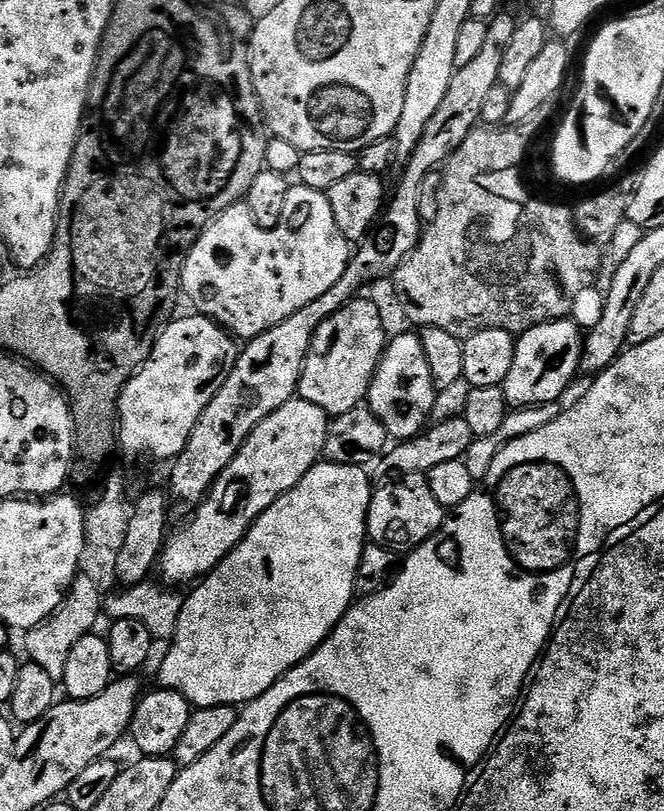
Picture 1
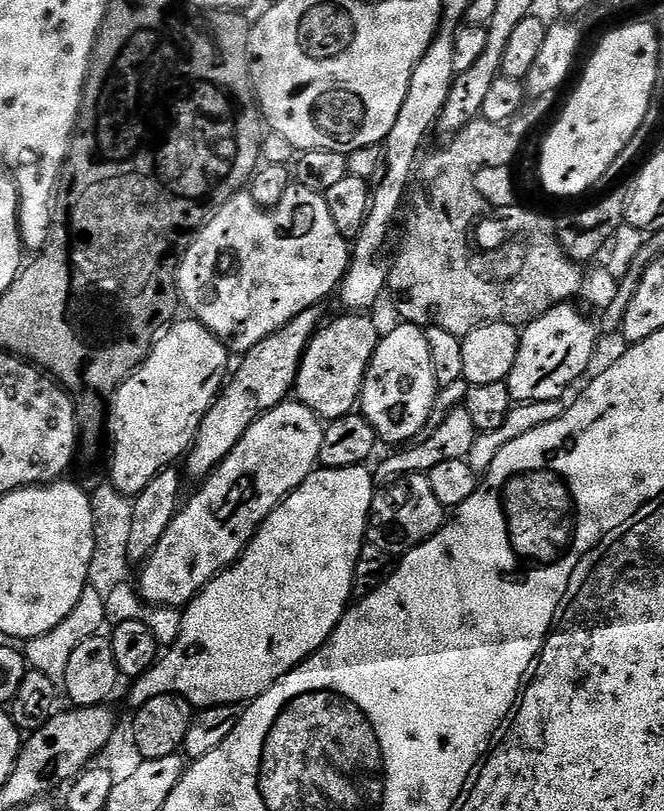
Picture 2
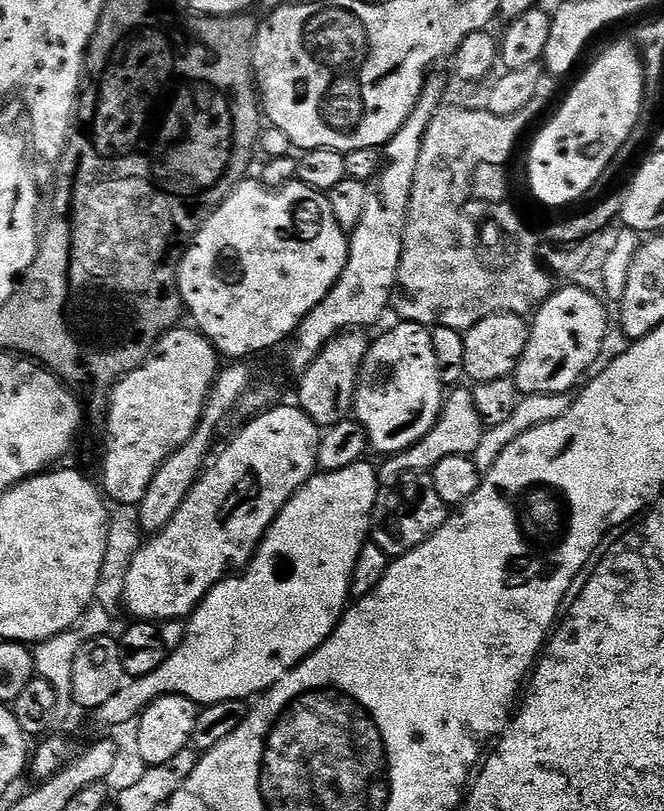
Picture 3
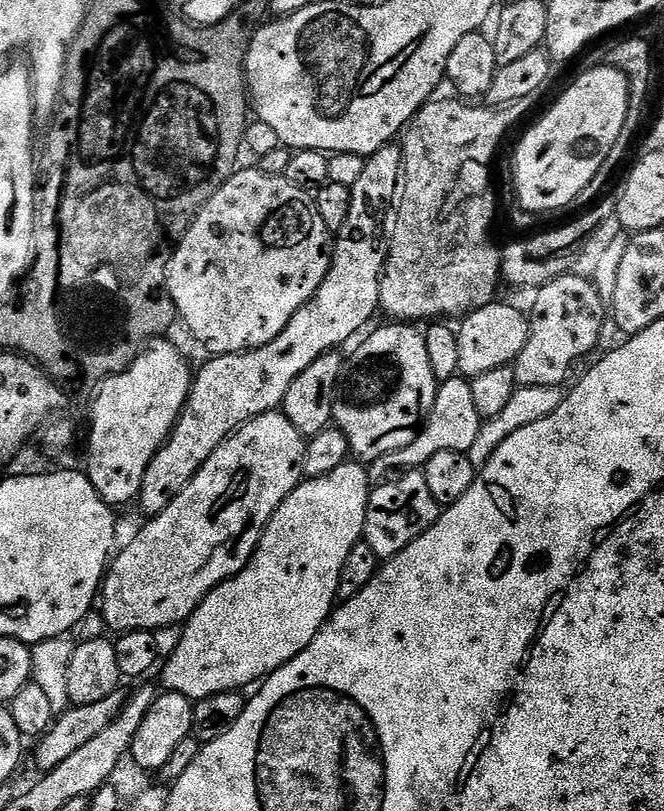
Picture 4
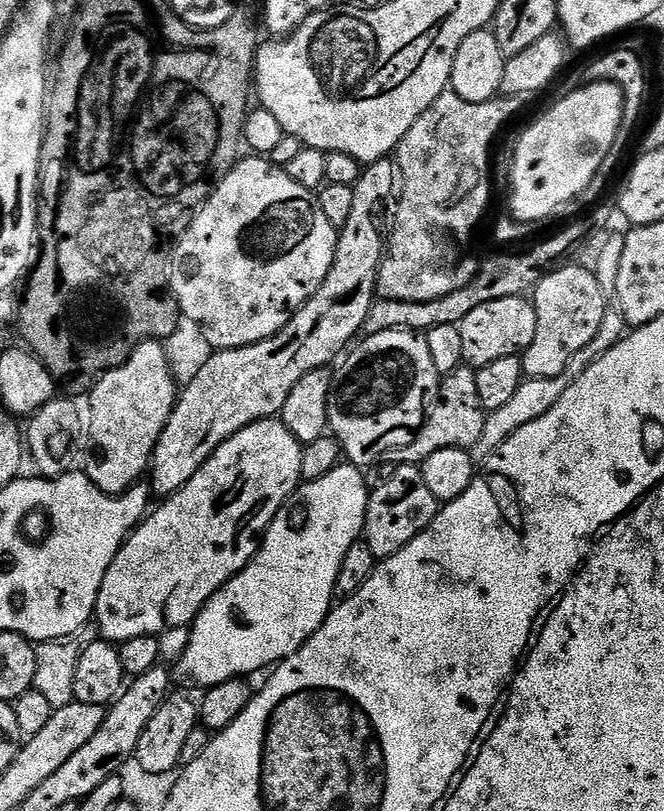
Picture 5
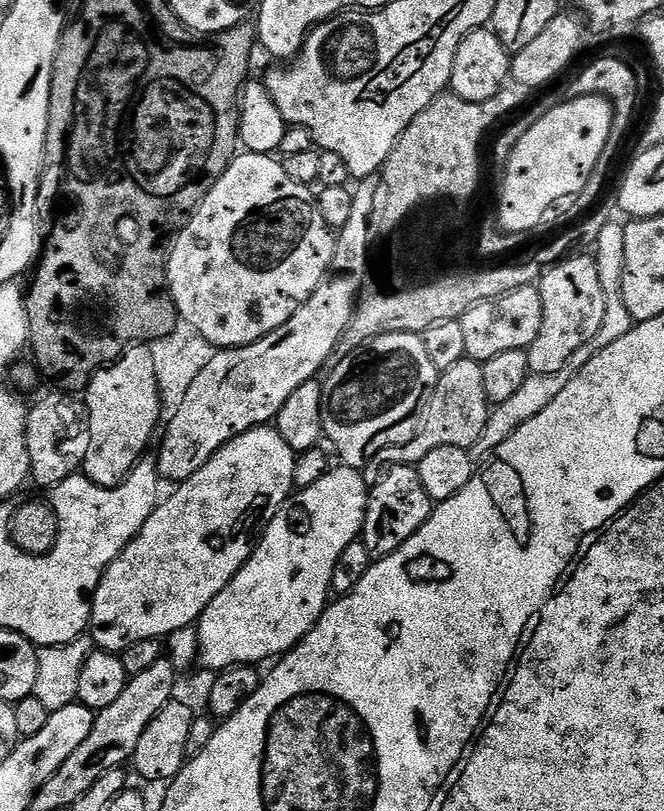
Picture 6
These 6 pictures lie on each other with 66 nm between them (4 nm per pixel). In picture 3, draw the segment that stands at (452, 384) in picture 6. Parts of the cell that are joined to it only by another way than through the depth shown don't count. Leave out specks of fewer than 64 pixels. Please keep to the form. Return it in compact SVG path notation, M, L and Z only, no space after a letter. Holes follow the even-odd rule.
M456 386L444 397L444 403L440 406L440 416L434 422L434 426L414 446L410 446L405 452L398 452L387 457L384 465L379 465L378 476L381 481L388 482L395 472L408 472L404 474L424 474L442 458L454 458L455 456L471 456L474 450L478 450L478 442L482 442L482 434L485 430L484 420L478 414L478 406L474 406L474 394L472 388Z

